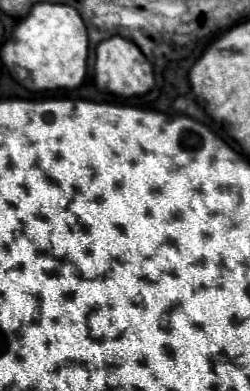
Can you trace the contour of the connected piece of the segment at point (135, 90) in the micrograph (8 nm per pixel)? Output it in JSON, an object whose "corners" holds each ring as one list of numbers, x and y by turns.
{"corners":[[112,36,98,44,96,48,96,68,94,68,96,86,102,92,112,92,118,96,140,96,152,90,154,86,154,72,152,64,140,52,140,48,122,36]]}

